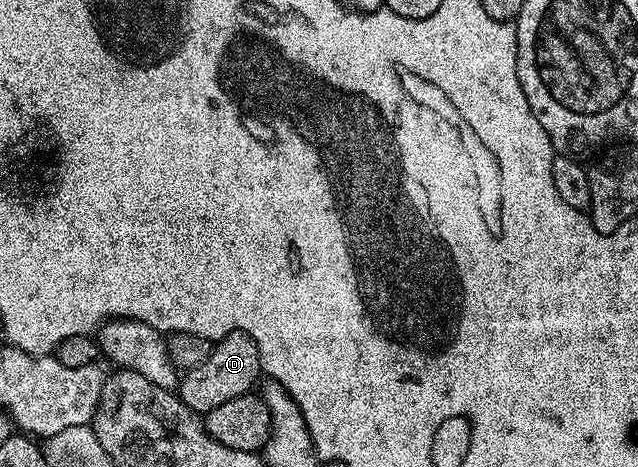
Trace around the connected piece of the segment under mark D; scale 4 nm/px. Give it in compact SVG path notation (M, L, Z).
M236 329L213 344L210 359L206 359L206 363L187 370L179 378L178 396L186 403L186 407L203 415L214 411L214 407L222 407L222 403L229 399L238 399L238 395L253 392L259 377L262 377L262 366L258 347L249 333Z

